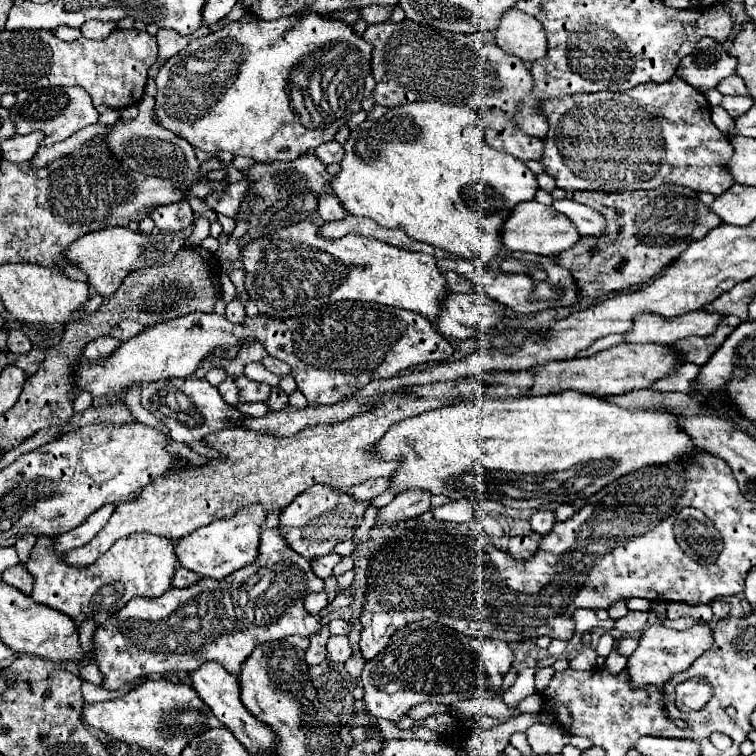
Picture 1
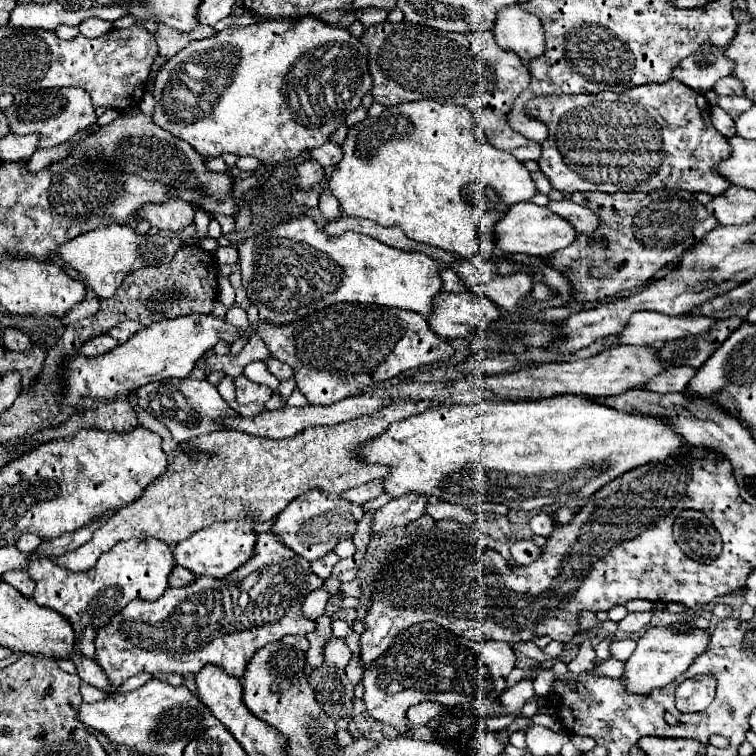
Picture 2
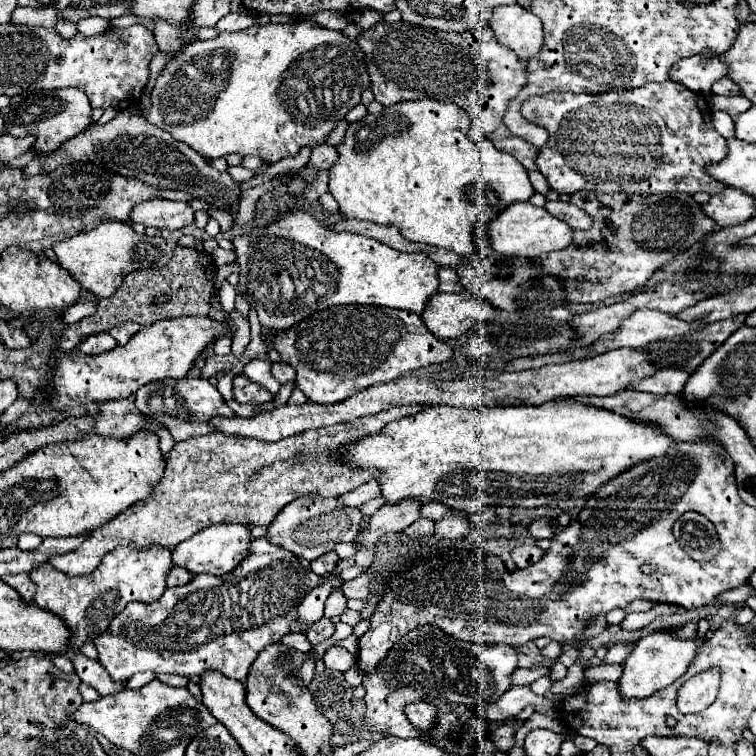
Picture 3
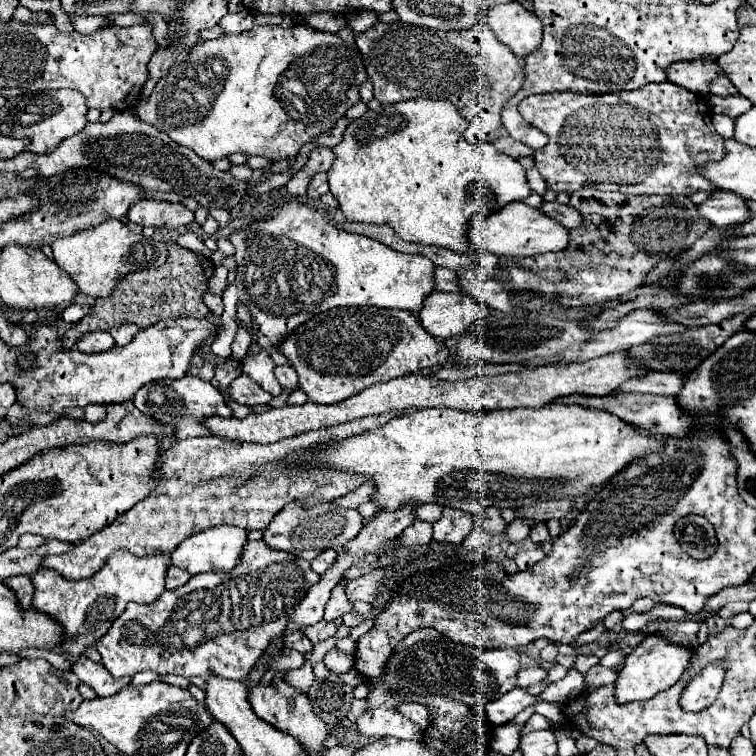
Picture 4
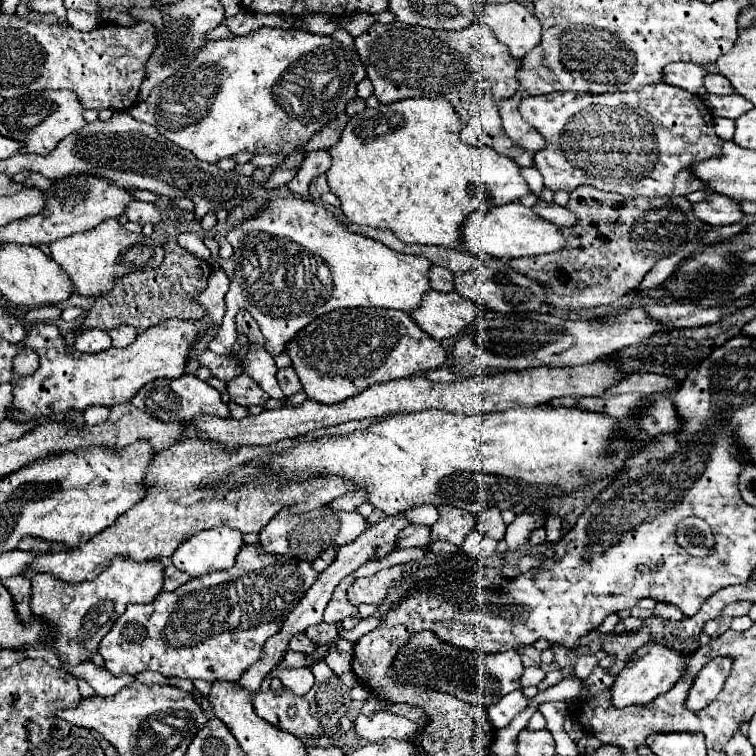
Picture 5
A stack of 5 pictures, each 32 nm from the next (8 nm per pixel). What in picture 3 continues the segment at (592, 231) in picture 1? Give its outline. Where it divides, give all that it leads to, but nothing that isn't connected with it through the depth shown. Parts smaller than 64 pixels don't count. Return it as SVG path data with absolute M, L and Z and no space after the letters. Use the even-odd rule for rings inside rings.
M556 200L556 202L548 202L546 208L556 218L564 220L566 224L570 224L574 230L590 230L592 224L594 224L594 218L588 212L584 212L582 208L578 208L576 204L572 204L572 202Z

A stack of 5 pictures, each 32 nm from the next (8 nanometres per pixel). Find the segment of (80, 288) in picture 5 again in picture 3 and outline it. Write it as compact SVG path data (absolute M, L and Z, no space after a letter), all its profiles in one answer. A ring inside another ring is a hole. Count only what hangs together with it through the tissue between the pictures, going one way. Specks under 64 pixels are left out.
M108 222L100 224L90 232L82 232L68 240L58 242L54 246L54 252L58 256L58 264L66 268L82 284L84 290L92 292L96 298L110 298L116 292L116 280L120 286L120 280L134 270L160 268L168 264L176 246L178 240L174 236L162 238L162 236L136 234L124 222Z

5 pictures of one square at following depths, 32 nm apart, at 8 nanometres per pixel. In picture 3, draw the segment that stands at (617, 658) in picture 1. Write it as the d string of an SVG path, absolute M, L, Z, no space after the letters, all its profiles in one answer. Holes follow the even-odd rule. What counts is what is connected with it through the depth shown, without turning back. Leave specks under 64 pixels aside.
M602 664L602 666L592 666L584 672L588 682L594 680L618 680L622 676L622 664Z

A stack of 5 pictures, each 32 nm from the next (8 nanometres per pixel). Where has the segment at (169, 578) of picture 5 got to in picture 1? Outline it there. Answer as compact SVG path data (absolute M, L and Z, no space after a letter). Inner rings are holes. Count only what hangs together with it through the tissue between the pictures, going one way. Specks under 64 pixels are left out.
M180 566L180 568L176 568L176 574L174 574L172 584L174 584L176 588L188 588L188 586L196 584L200 578L202 578L202 576L196 576L194 572L188 572L186 568Z

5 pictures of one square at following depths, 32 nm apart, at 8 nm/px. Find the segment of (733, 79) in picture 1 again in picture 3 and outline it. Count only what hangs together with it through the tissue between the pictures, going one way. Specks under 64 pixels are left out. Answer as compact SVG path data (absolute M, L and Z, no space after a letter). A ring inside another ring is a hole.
M726 76L726 78L720 78L720 80L712 86L712 92L714 92L714 94L724 94L724 96L736 96L736 94L740 94L740 86Z

